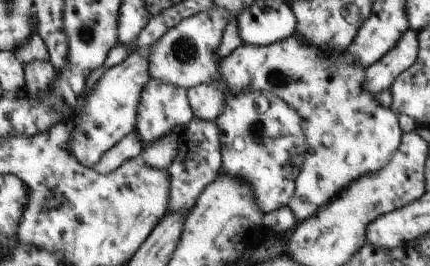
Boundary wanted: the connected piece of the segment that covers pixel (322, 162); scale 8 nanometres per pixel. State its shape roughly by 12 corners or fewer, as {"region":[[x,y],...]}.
{"region":[[295,33],[241,45],[188,90],[215,121],[228,94],[272,92],[308,150],[288,207],[314,217],[399,149],[365,68]]}

